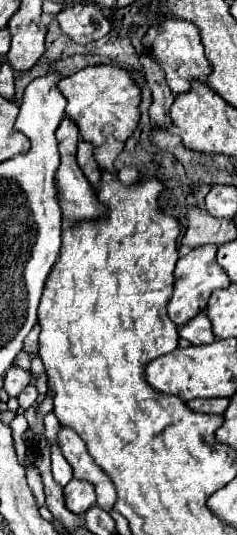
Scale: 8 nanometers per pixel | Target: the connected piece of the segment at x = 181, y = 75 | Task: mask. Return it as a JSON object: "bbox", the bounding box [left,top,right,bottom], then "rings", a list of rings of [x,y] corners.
{"bbox":[142,18,212,96],"rings":[[[170,18],[170,20],[150,28],[146,32],[146,36],[142,38],[142,46],[156,58],[156,62],[160,62],[162,70],[166,72],[166,82],[174,96],[188,92],[192,80],[206,82],[208,74],[212,72],[212,66],[204,56],[204,46],[200,42],[200,34],[198,34],[196,26],[188,20]]]}

